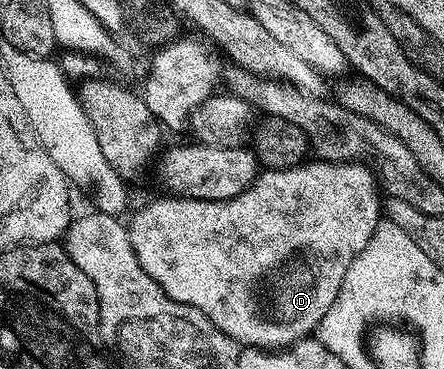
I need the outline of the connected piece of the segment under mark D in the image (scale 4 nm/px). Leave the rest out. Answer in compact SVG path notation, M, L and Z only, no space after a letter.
M312 159L303 165L296 165L293 169L264 169L257 176L255 185L242 191L242 195L225 201L199 201L193 197L167 196L161 201L152 201L149 205L142 206L133 215L132 222L130 220L127 222L130 243L134 247L134 255L138 255L138 263L142 263L142 271L146 271L146 275L150 275L150 279L154 279L154 283L158 283L158 287L162 287L162 291L170 295L170 299L202 311L202 315L206 315L206 319L210 319L214 327L218 327L240 344L255 345L257 349L265 351L279 350L315 334L320 321L326 315L326 311L330 311L342 287L350 263L354 263L362 247L370 243L376 226L382 220L382 193L378 188L378 178L367 164L358 161Z

